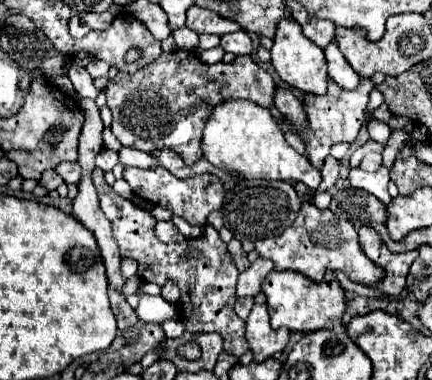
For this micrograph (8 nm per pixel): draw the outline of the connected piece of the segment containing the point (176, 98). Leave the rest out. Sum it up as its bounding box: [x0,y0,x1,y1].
[105,53,277,165]

